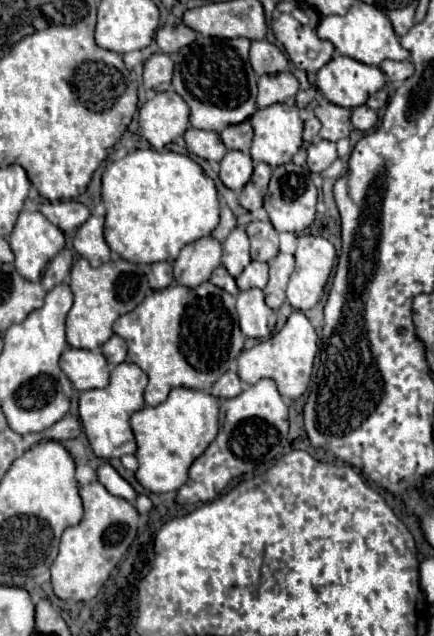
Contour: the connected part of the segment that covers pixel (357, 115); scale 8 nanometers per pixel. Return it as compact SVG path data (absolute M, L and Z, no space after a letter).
M358 106L352 110L352 124L356 130L362 130L362 132L370 132L378 122L378 116L372 108L368 106Z

